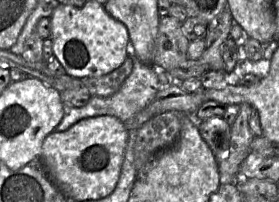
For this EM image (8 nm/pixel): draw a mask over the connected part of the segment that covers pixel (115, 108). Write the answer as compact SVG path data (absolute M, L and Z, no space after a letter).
M135 56L129 57L132 57L134 66L131 74L119 90L110 97L92 96L87 104L80 108L63 105L63 118L55 131L66 131L80 120L96 116L114 116L124 123L144 109L154 99L163 85L172 84L170 82L171 78L167 76L167 72L164 70L159 70L151 64L144 64Z

